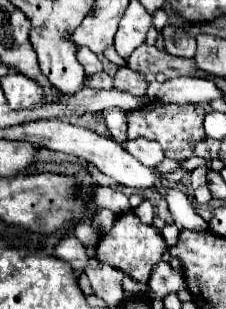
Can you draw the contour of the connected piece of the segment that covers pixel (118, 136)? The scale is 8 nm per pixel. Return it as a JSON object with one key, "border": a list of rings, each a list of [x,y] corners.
{"border":[[[108,108],[108,110],[104,110],[102,112],[104,114],[104,120],[106,120],[106,126],[108,126],[108,130],[110,130],[110,134],[112,134],[112,138],[116,140],[116,142],[126,142],[128,138],[126,138],[126,112],[122,110],[122,108]]]}

